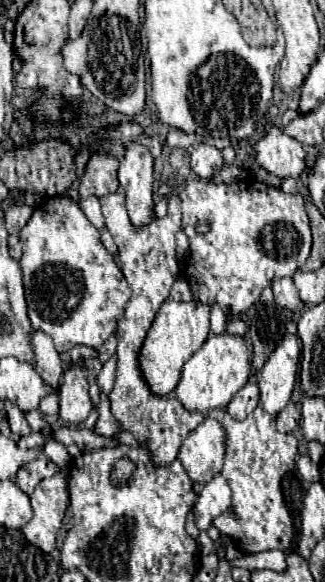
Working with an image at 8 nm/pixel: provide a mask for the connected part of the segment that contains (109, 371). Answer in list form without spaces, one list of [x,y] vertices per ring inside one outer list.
[[[111,355],[109,361],[103,365],[99,377],[97,377],[97,385],[101,387],[101,391],[105,393],[111,393],[113,389],[113,381],[115,381],[115,367],[117,367],[117,357]]]

